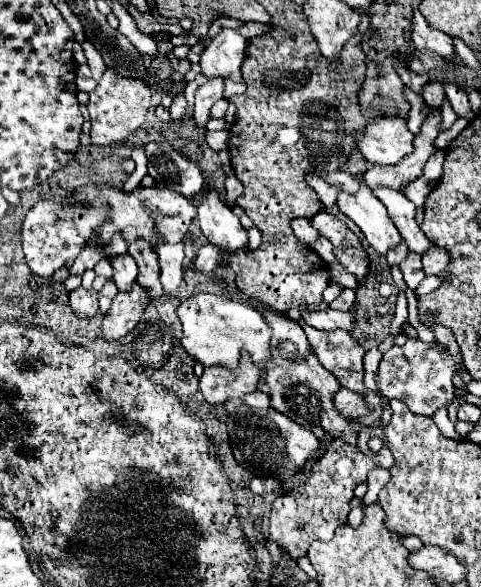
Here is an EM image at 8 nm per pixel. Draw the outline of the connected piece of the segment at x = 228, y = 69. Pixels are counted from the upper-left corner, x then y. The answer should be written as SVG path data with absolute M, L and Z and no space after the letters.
M222 29L200 55L202 75L206 79L222 77L232 79L234 83L242 83L240 63L244 47L246 47L244 37L240 37L234 29Z

